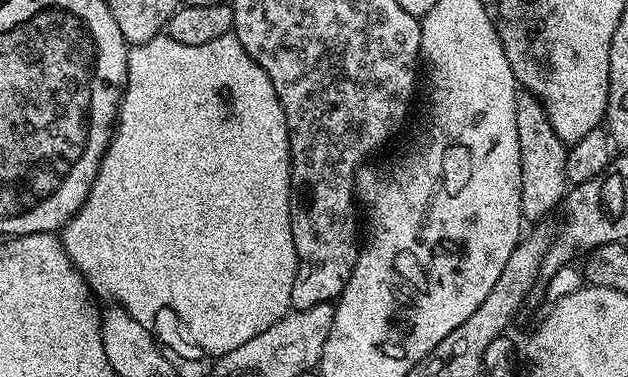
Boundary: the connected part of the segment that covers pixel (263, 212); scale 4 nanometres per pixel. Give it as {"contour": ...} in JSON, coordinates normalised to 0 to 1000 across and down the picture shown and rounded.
{"contour":[[[264,88],[229,114],[213,117],[202,138],[202,223],[196,231],[196,263],[189,271],[189,313],[177,382],[164,408],[154,469],[142,507],[132,549],[97,605],[104,671],[116,703],[139,743],[139,759],[159,796],[177,793],[178,806],[199,817],[218,851],[231,862],[245,859],[247,833],[268,814],[295,851],[303,907],[318,934],[336,947],[379,926],[390,905],[403,905],[409,883],[422,883],[435,851],[465,822],[463,780],[473,724],[476,684],[467,650],[463,605],[463,398],[454,289],[441,257],[435,215],[390,141],[384,109],[371,88],[326,109],[326,119],[288,119]]]}

